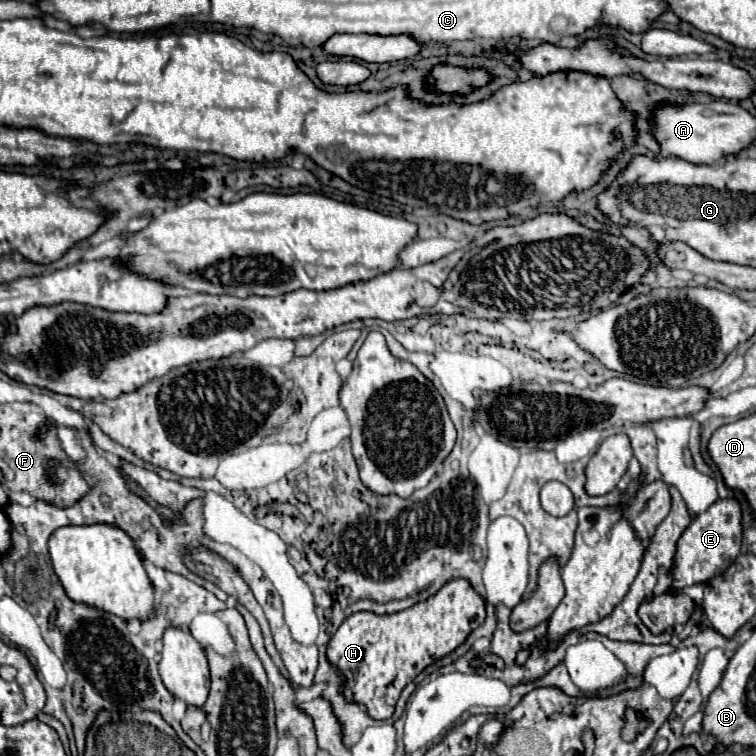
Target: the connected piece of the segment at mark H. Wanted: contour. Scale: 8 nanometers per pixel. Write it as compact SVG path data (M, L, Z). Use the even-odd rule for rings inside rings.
M451 579L447 581L435 595L431 595L425 601L415 603L409 609L391 613L391 615L377 615L371 611L359 611L349 615L337 633L331 637L329 647L327 647L327 659L345 675L349 683L363 683L363 685L373 685L377 683L379 689L387 687L393 683L397 677L417 677L427 665L431 665L435 659L445 657L447 653L455 651L467 635L477 629L485 621L485 601L483 597L471 587L467 579Z

